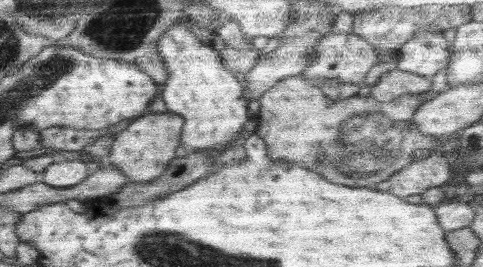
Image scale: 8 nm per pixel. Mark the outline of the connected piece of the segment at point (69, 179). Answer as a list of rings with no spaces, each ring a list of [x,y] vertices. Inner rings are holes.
[[[64,161],[46,167],[40,176],[42,182],[54,188],[68,188],[82,183],[93,172],[93,167],[84,161]]]

